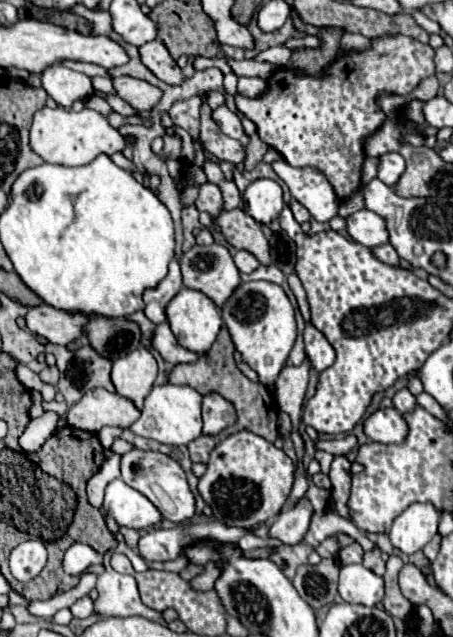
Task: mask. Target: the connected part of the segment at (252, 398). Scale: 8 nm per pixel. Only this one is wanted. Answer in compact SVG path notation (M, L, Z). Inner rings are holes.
M222 328L214 346L210 348L210 352L202 354L198 358L196 364L178 364L172 368L172 372L168 374L168 382L170 384L188 384L192 386L194 390L198 390L200 394L208 394L208 392L218 392L220 396L224 396L226 400L230 400L236 408L236 422L222 430L222 434L216 434L216 436L200 436L198 442L190 442L188 444L188 450L190 450L190 458L192 462L208 462L208 454L210 450L220 442L224 440L228 434L232 432L238 432L238 430L252 430L254 434L260 434L264 436L266 440L274 442L278 438L278 406L276 402L272 402L274 398L270 396L270 392L262 386L262 384L256 384L252 380L248 380L240 368L236 366L236 360L234 360L234 346L230 342L230 336L228 336L228 330Z

